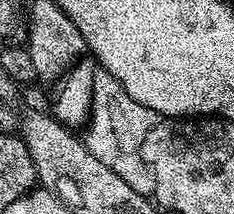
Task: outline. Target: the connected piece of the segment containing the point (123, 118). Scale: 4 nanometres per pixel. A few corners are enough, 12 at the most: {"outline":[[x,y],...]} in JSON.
{"outline":[[93,77],[85,142],[101,165],[148,197],[143,142],[155,111],[117,77]]}

